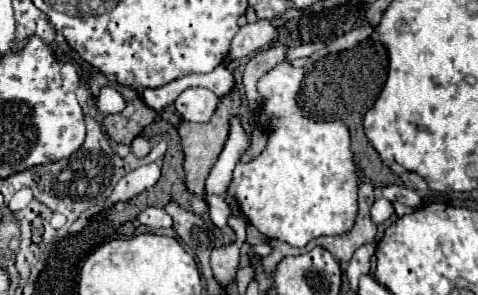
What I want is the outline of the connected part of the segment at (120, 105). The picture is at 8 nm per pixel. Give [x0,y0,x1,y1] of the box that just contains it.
[100,86,126,114]

